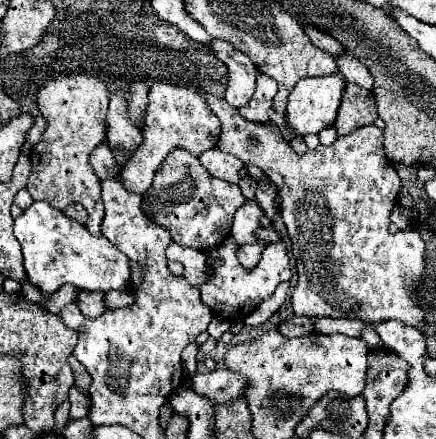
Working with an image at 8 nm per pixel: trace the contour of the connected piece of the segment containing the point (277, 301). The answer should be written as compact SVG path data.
M281 282L281 284L277 286L275 294L273 294L269 300L261 302L261 304L257 306L257 310L255 310L253 314L249 314L243 322L245 322L247 326L259 326L259 324L267 322L267 320L283 306L287 294L289 294L289 282Z

